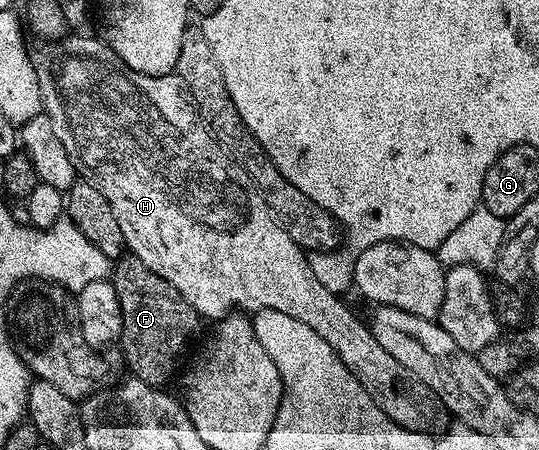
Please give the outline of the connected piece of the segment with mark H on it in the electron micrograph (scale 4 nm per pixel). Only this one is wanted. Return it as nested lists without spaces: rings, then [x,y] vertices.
[[[68,34],[61,39],[40,42],[37,45],[36,49],[34,47],[31,49],[30,55],[36,71],[36,81],[40,87],[40,102],[43,111],[54,126],[54,134],[58,134],[58,139],[66,148],[70,162],[75,166],[77,173],[87,183],[94,185],[106,198],[106,202],[110,202],[110,210],[122,230],[127,251],[140,259],[150,270],[154,270],[154,274],[158,274],[158,278],[170,282],[170,286],[174,286],[174,290],[178,290],[178,294],[182,294],[182,298],[186,298],[186,302],[190,302],[190,306],[196,311],[197,317],[204,319],[205,316],[208,322],[215,322],[221,320],[223,316],[233,315],[237,310],[244,314],[255,314],[264,308],[266,310],[278,310],[278,314],[290,314],[290,318],[294,318],[298,322],[306,322],[306,326],[310,326],[310,330],[314,330],[318,334],[318,338],[330,342],[330,350],[334,350],[334,354],[338,354],[338,358],[347,366],[350,374],[354,374],[354,378],[358,378],[358,382],[366,390],[366,394],[370,394],[370,398],[375,404],[390,419],[398,422],[398,426],[408,428],[411,432],[427,432],[429,434],[439,434],[448,427],[450,416],[438,397],[419,378],[410,374],[410,370],[406,370],[406,366],[402,366],[402,362],[397,362],[387,350],[382,350],[382,345],[378,342],[378,338],[374,338],[374,334],[368,329],[367,323],[361,317],[359,320],[323,284],[325,281],[318,275],[314,264],[314,269],[312,269],[312,264],[308,261],[311,259],[306,255],[303,248],[297,246],[294,238],[290,238],[290,234],[286,234],[286,230],[273,216],[273,212],[268,208],[267,202],[263,200],[263,196],[254,182],[236,164],[235,160],[232,160],[228,153],[217,144],[211,132],[204,127],[199,111],[178,75],[147,76],[141,72],[130,70],[130,66],[126,66],[126,62],[122,62],[122,58],[118,58],[118,54],[114,54],[114,50],[110,50],[110,46],[104,43],[103,39],[97,37],[95,40],[92,36],[71,36]]]

